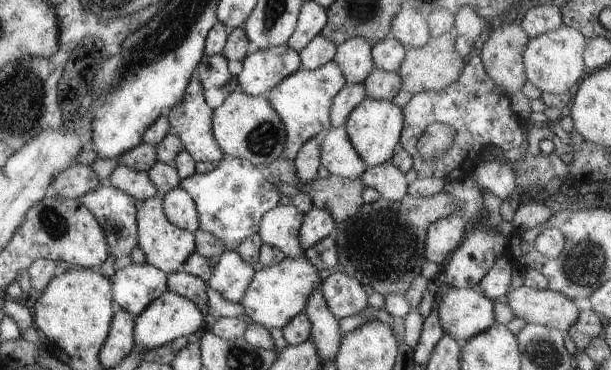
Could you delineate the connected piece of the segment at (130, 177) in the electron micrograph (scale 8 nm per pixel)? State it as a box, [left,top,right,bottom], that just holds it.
[107,163,158,201]

